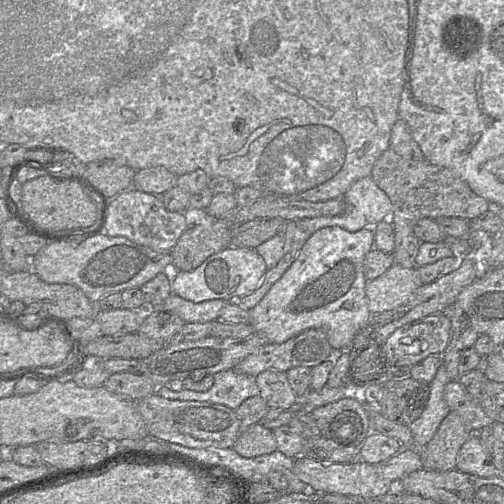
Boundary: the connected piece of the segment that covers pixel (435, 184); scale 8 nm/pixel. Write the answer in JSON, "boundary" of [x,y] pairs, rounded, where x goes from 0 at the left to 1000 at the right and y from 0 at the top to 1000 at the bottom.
{"boundary":[[[776,294],[744,321],[734,347],[780,407],[774,438],[784,464],[782,522],[823,532],[825,510],[837,478],[821,462],[823,444],[837,433],[907,431],[942,437],[970,419],[970,399],[946,387],[933,369],[889,333],[847,317],[806,317]]]}

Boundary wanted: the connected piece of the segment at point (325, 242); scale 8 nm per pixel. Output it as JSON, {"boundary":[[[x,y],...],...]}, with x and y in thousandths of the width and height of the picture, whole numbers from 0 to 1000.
{"boundary":[[[651,448],[623,460],[585,518],[524,589],[498,611],[494,643],[528,681],[558,683],[615,651],[641,653],[665,700],[688,694],[734,629],[722,514],[742,492],[740,450],[692,460]]]}

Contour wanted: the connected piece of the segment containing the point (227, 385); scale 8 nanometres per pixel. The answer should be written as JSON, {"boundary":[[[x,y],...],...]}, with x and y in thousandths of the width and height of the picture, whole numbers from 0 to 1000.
{"boundary":[[[464,730],[425,742],[421,768],[405,778],[367,770],[343,776],[331,764],[315,764],[310,780],[329,792],[421,798],[466,813],[490,790],[512,784],[514,770],[504,746],[482,742]]]}

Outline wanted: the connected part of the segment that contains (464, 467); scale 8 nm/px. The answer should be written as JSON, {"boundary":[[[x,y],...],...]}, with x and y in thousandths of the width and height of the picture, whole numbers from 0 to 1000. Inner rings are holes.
{"boundary":[[[935,861],[909,901],[905,931],[954,948],[990,942],[970,897],[946,861]]]}

